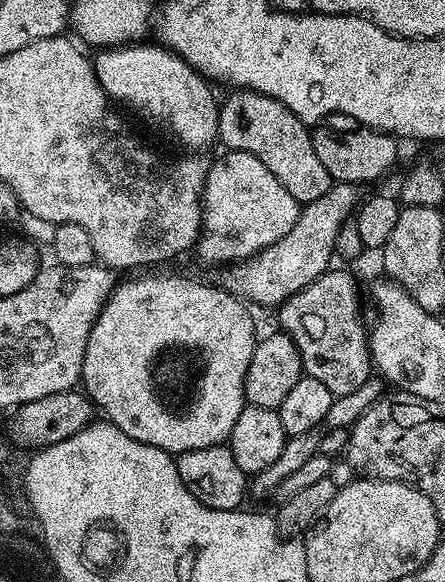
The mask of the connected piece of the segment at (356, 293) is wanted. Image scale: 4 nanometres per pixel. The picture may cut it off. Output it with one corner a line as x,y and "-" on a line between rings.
338,265
330,266
329,270
324,271
316,281
312,283
307,289
303,289
299,294
290,301
283,309
283,320
284,326
288,328
289,332
295,337
295,341
299,343
299,349
303,353
303,365
305,366
305,374
310,375
315,381
319,381
319,385
323,385
323,389
327,389
330,395
338,395
339,393
345,392
346,389
351,389
351,385
356,385
358,381
362,380
363,373
367,373
370,367
373,366
371,345
369,339
369,331
365,322
365,315
363,317
363,299
366,300
365,287
361,285
360,279
356,273
352,271
352,266
341,265
345,267
337,267

